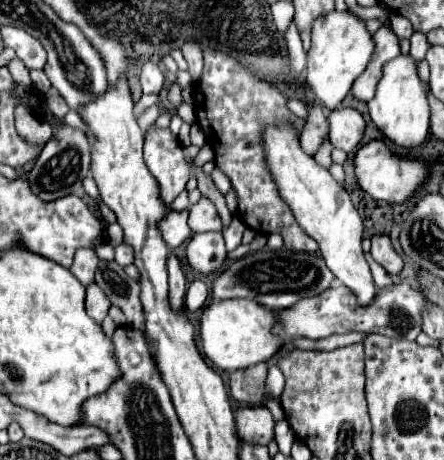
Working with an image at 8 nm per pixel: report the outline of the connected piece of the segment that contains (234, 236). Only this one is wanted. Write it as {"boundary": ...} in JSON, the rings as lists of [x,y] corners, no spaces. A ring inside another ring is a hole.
{"boundary":[[[235,214],[233,216],[233,220],[231,220],[231,224],[223,230],[223,238],[225,238],[225,244],[227,244],[227,250],[231,252],[231,250],[235,250],[239,244],[241,244],[241,236],[243,236],[243,232],[245,232],[245,224],[241,222],[241,218]]]}

